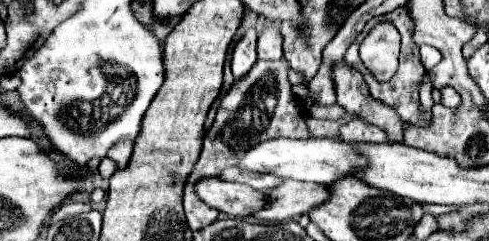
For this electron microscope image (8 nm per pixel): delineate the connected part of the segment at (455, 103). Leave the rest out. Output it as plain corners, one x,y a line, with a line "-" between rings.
444,87
442,89
442,105
444,107
450,107
450,109
458,109
460,107
460,95
458,91
454,91
452,87

